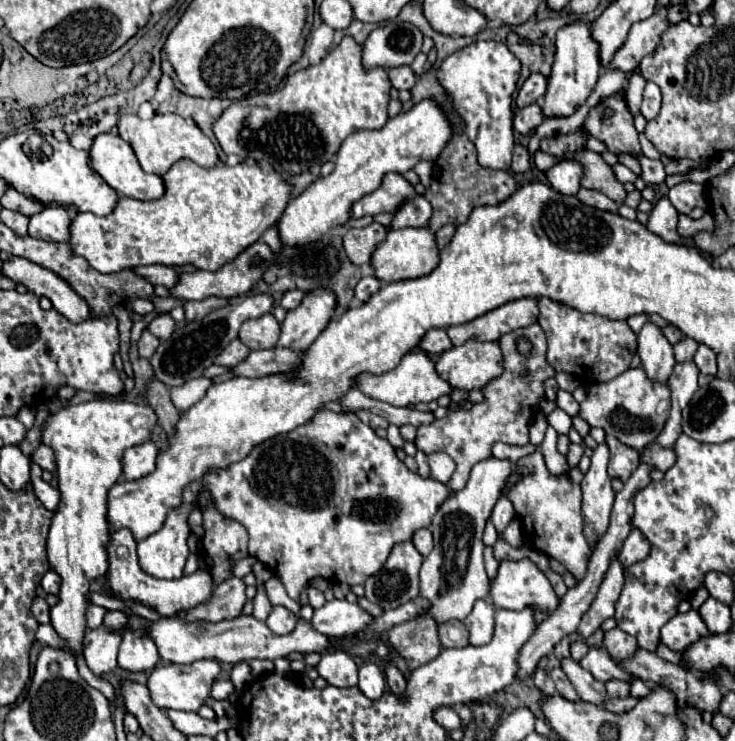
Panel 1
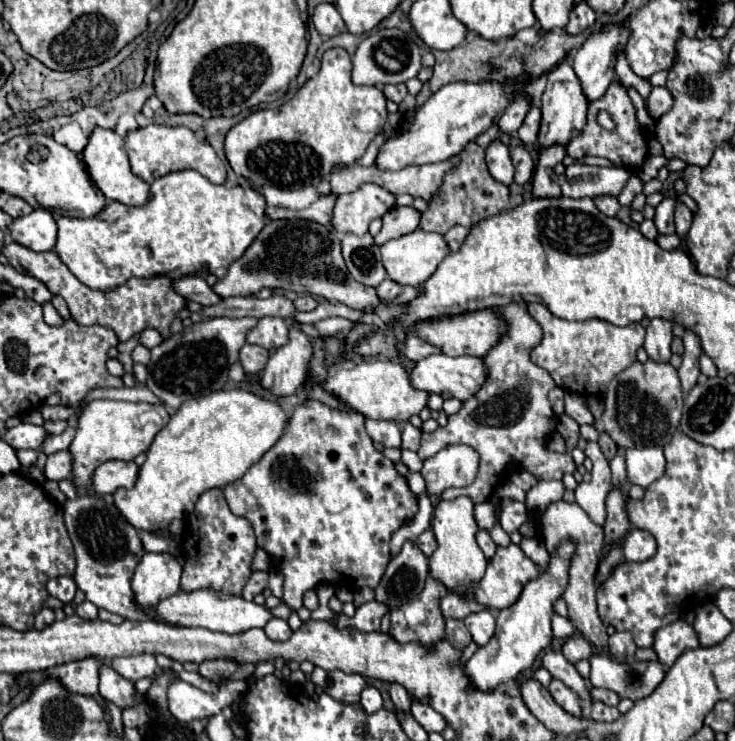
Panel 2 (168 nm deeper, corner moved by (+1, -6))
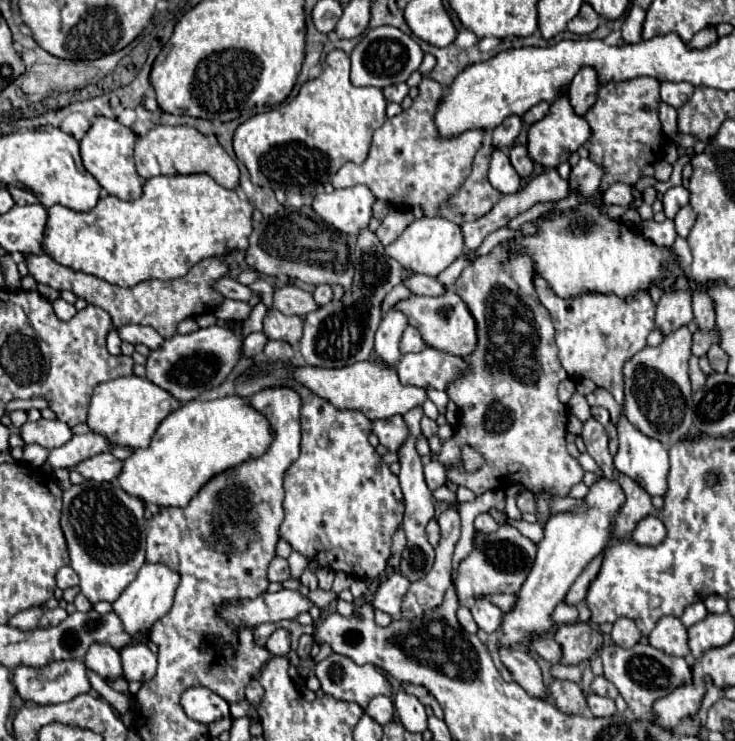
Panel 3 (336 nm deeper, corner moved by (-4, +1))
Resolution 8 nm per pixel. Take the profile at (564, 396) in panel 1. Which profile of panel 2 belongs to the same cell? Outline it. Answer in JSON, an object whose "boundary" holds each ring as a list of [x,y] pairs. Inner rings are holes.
{"boundary":[[[566,392],[564,400],[566,400],[566,414],[568,414],[570,418],[574,418],[578,424],[590,424],[590,426],[594,424],[594,416],[592,416],[592,412],[588,410],[584,398],[580,398],[578,394]]]}

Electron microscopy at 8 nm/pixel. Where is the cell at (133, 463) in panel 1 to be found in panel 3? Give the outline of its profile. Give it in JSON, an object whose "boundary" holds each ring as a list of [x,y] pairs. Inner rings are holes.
{"boundary":[[[105,451],[105,453],[99,453],[99,455],[95,455],[95,457],[85,459],[85,461],[79,463],[75,469],[77,469],[85,479],[103,483],[103,481],[113,481],[113,479],[121,473],[123,461],[119,461],[115,455],[111,455],[111,451]]]}

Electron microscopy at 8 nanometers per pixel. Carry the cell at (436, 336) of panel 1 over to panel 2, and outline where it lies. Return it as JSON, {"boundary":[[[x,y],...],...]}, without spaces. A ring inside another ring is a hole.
{"boundary":[[[406,336],[406,340],[404,340],[404,348],[402,348],[402,354],[408,358],[408,360],[412,360],[412,362],[418,362],[418,360],[422,360],[422,358],[426,358],[426,356],[430,356],[430,354],[438,354],[440,350],[438,348],[434,348],[432,344],[428,344],[428,342],[424,342],[424,340],[420,340],[418,336]]]}

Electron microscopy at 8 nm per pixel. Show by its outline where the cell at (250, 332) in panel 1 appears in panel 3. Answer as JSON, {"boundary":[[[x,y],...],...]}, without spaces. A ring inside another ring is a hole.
{"boundary":[[[269,309],[263,319],[263,333],[269,339],[281,339],[295,345],[303,335],[303,321],[295,315],[283,315],[277,309]]]}

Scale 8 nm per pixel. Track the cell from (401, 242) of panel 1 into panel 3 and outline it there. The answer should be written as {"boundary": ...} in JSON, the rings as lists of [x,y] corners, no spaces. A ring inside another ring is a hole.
{"boundary":[[[421,217],[421,219],[415,219],[395,243],[387,245],[385,251],[389,253],[389,257],[397,259],[405,269],[413,273],[437,277],[463,253],[463,235],[459,225],[443,217]]]}

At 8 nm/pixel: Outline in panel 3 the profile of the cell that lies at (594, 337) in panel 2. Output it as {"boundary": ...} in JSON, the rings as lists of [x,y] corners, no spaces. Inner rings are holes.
{"boundary":[[[535,275],[533,279],[539,301],[549,311],[555,325],[555,343],[559,361],[567,375],[575,381],[591,379],[597,387],[613,393],[617,403],[623,403],[623,375],[621,369],[635,353],[645,347],[647,335],[655,329],[655,303],[647,291],[637,293],[631,301],[621,301],[615,295],[587,293],[575,299],[557,297],[549,285]]]}

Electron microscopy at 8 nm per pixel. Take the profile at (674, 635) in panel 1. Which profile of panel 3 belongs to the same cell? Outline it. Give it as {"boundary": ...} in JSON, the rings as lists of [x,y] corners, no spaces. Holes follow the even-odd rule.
{"boundary":[[[661,617],[649,635],[649,643],[667,655],[675,657],[691,655],[687,627],[677,617]]]}

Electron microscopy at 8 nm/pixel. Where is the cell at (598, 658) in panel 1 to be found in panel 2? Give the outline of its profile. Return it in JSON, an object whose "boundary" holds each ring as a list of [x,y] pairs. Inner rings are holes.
{"boundary":[[[592,654],[590,682],[596,688],[608,688],[620,698],[632,702],[650,696],[664,680],[666,670],[658,660],[624,660],[616,662],[606,654]]]}

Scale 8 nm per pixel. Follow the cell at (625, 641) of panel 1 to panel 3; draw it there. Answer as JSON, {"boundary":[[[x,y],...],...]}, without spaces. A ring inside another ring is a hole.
{"boundary":[[[621,617],[621,619],[617,619],[615,625],[613,625],[611,639],[613,639],[615,645],[629,649],[629,647],[633,647],[633,645],[639,643],[639,639],[641,639],[641,631],[637,629],[637,625],[635,625],[631,619]]]}

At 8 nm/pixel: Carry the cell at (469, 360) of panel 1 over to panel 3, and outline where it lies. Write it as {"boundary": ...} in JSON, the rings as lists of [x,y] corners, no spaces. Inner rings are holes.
{"boundary":[[[427,347],[419,353],[407,353],[397,363],[397,373],[403,385],[423,389],[447,389],[447,383],[465,373],[465,359]]]}

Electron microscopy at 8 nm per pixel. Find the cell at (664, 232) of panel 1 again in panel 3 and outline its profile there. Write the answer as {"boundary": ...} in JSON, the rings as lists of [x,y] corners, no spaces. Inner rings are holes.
{"boundary":[[[683,185],[671,187],[671,189],[665,193],[665,197],[663,197],[663,213],[665,213],[669,219],[673,219],[675,213],[677,213],[683,205],[687,205],[687,203],[689,203],[689,191],[687,191]]]}

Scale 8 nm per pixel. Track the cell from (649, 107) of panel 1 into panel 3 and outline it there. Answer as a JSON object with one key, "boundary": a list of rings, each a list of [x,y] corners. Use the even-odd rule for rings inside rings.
{"boundary":[[[661,81],[661,101],[675,109],[679,109],[691,95],[693,95],[693,85],[689,83]]]}

